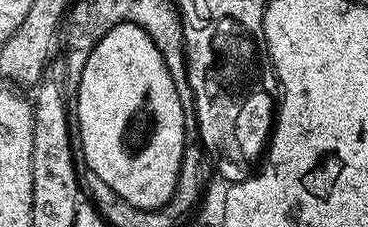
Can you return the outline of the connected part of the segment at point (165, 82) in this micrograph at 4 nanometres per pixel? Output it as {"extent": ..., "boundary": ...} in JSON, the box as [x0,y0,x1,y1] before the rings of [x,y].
{"extent":[73,24,185,209],"boundary":[[[136,24],[113,26],[113,30],[109,30],[109,34],[105,34],[105,38],[101,38],[97,42],[97,46],[93,46],[93,54],[89,54],[89,62],[85,62],[85,70],[81,70],[81,82],[77,89],[77,95],[79,97],[76,98],[75,104],[73,100],[73,112],[74,115],[75,112],[79,115],[77,140],[78,143],[79,140],[83,143],[83,152],[81,148],[82,163],[84,160],[89,171],[97,174],[97,178],[101,178],[101,182],[105,182],[105,186],[117,190],[117,194],[121,194],[121,198],[125,198],[125,202],[129,202],[129,206],[149,209],[165,206],[165,202],[169,202],[169,198],[173,198],[175,189],[179,186],[183,148],[185,146],[185,114],[182,113],[181,98],[177,94],[177,86],[173,86],[169,70],[166,69],[165,59],[162,58],[159,47],[155,45],[155,39]]]}

